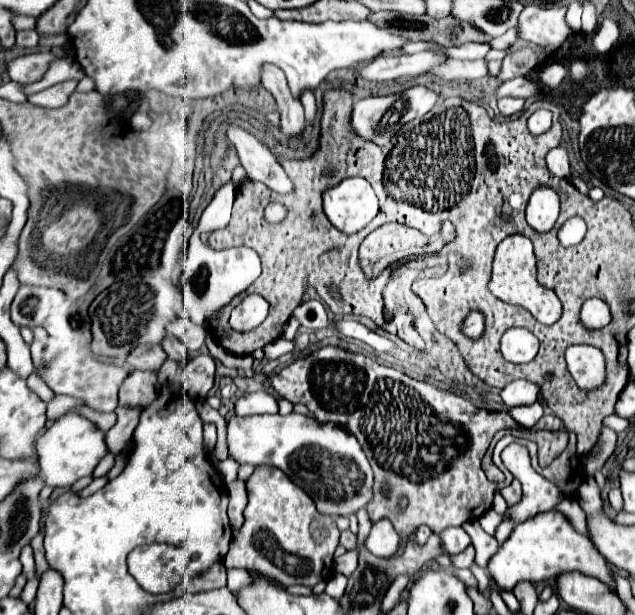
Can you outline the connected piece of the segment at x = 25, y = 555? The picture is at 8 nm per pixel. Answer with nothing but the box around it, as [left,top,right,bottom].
[20,546,36,580]

